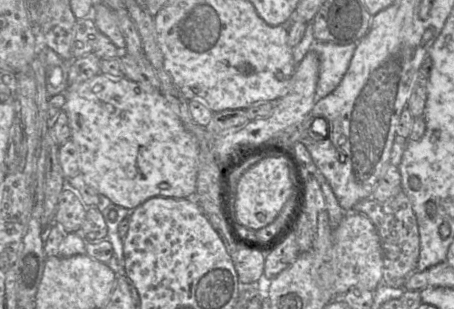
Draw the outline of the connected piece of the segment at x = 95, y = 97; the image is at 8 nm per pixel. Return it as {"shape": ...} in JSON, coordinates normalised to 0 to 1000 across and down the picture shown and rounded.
{"shape":[[[227,236],[172,272],[154,275],[141,301],[143,337],[139,356],[152,385],[156,417],[156,453],[170,469],[174,489],[174,560],[183,570],[187,589],[211,615],[218,631],[229,631],[242,650],[260,667],[282,680],[295,680],[322,647],[355,634],[381,641],[425,641],[432,625],[432,586],[438,550],[438,482],[430,447],[403,408],[396,382],[377,350],[352,288],[341,288],[326,272],[308,272],[278,249],[244,252]]]}

